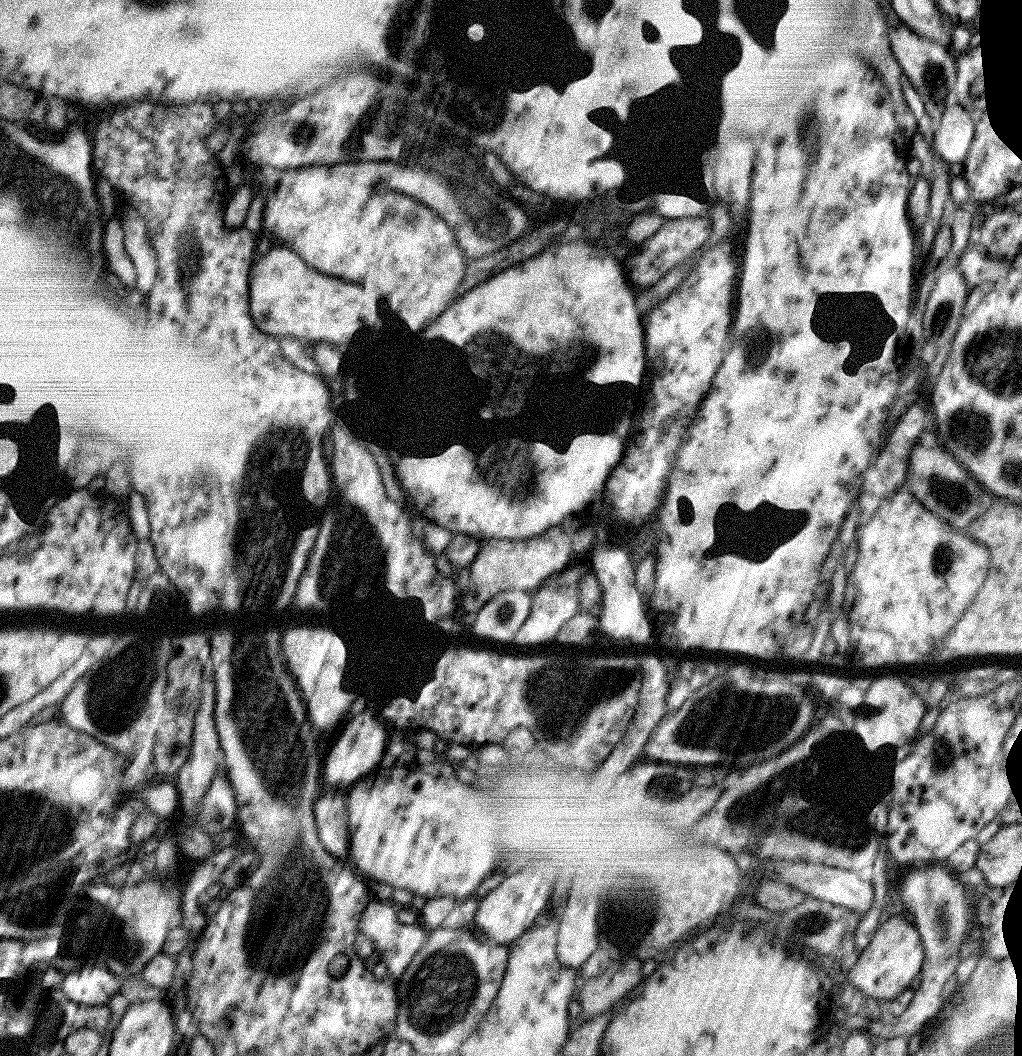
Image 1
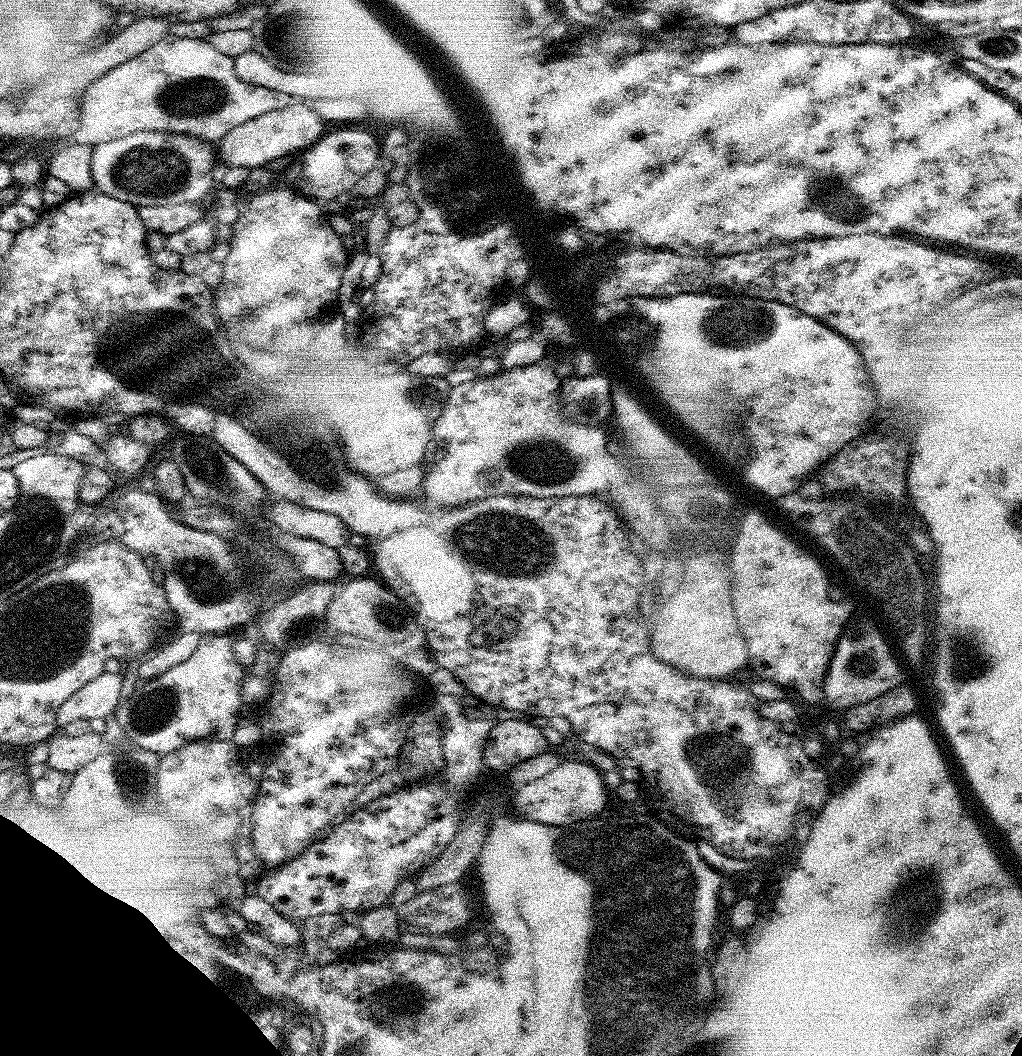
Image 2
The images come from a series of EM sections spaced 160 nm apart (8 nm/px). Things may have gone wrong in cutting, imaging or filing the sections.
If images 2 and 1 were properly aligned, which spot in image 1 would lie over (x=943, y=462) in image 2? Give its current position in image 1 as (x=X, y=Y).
(x=570, y=161)

